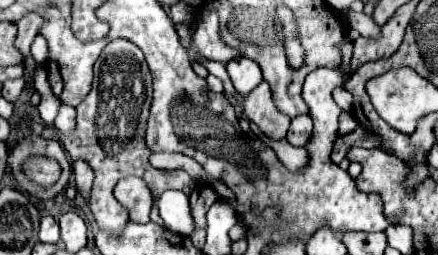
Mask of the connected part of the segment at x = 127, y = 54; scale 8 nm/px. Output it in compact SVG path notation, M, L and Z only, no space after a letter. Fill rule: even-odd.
M125 39L111 41L97 59L91 93L77 105L75 129L59 135L69 157L73 161L81 159L93 169L95 179L89 191L89 207L97 225L113 235L119 235L129 219L123 205L113 197L113 187L119 179L129 175L141 177L153 191L155 199L169 189L181 189L187 195L195 189L195 181L185 171L173 171L167 175L149 165L151 151L145 145L145 125L151 107L151 93L153 87L143 51Z

